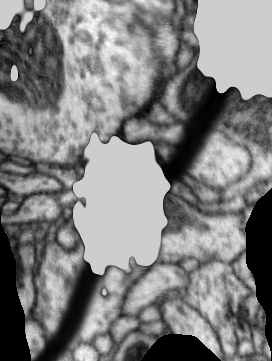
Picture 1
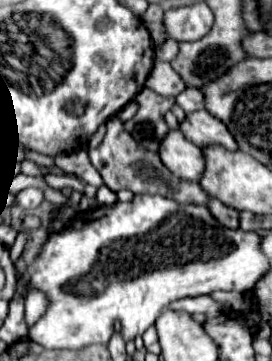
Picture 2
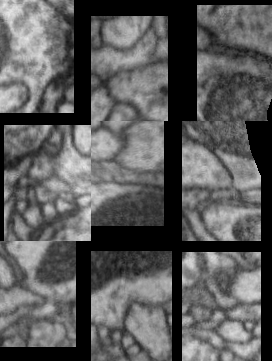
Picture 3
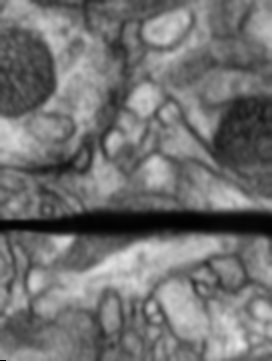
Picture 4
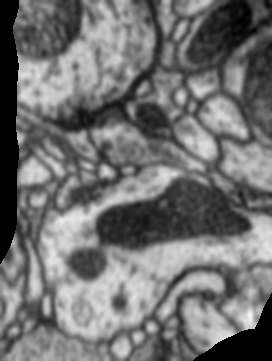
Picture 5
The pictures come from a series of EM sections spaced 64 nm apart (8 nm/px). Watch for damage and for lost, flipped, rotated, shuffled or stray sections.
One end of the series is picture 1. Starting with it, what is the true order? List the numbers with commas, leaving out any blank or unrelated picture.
1, 5, 2, 4, 3

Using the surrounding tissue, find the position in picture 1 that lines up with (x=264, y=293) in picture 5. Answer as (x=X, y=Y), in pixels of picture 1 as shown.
(x=228, y=294)

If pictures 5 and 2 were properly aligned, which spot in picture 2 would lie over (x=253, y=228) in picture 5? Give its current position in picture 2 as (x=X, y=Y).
(x=244, y=251)

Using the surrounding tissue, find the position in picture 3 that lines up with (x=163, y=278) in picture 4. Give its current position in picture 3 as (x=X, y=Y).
(x=137, y=312)

